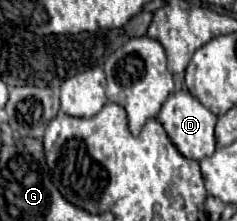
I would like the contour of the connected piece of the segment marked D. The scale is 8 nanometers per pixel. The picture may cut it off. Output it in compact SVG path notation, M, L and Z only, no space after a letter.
M180 90L180 92L172 92L168 96L168 100L164 102L160 114L158 114L160 124L166 128L170 140L174 142L174 146L192 160L202 160L206 156L212 156L212 152L216 150L216 138L214 138L214 126L216 126L216 116L204 108L200 104L200 100L196 100L188 90Z

